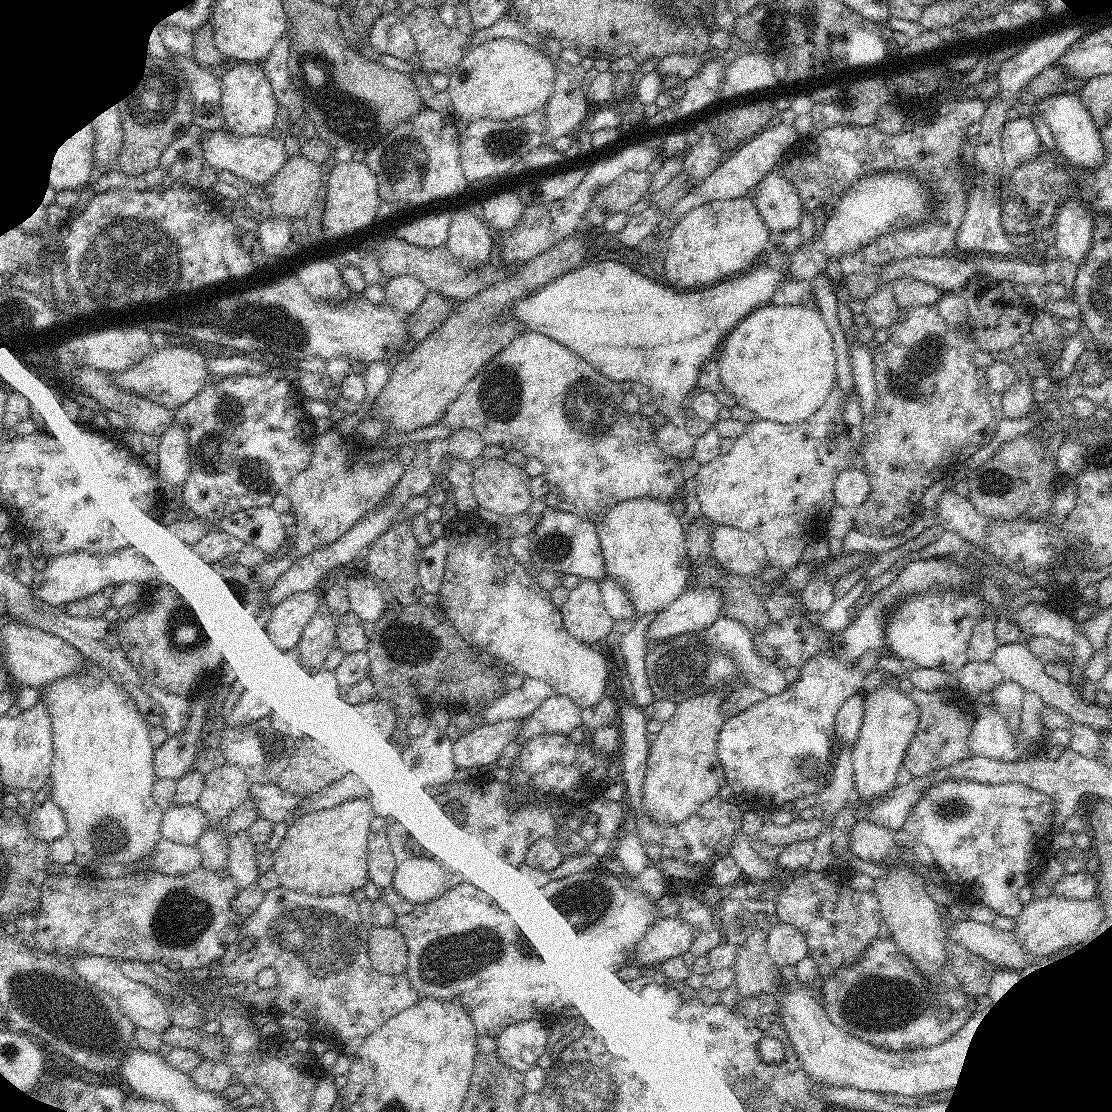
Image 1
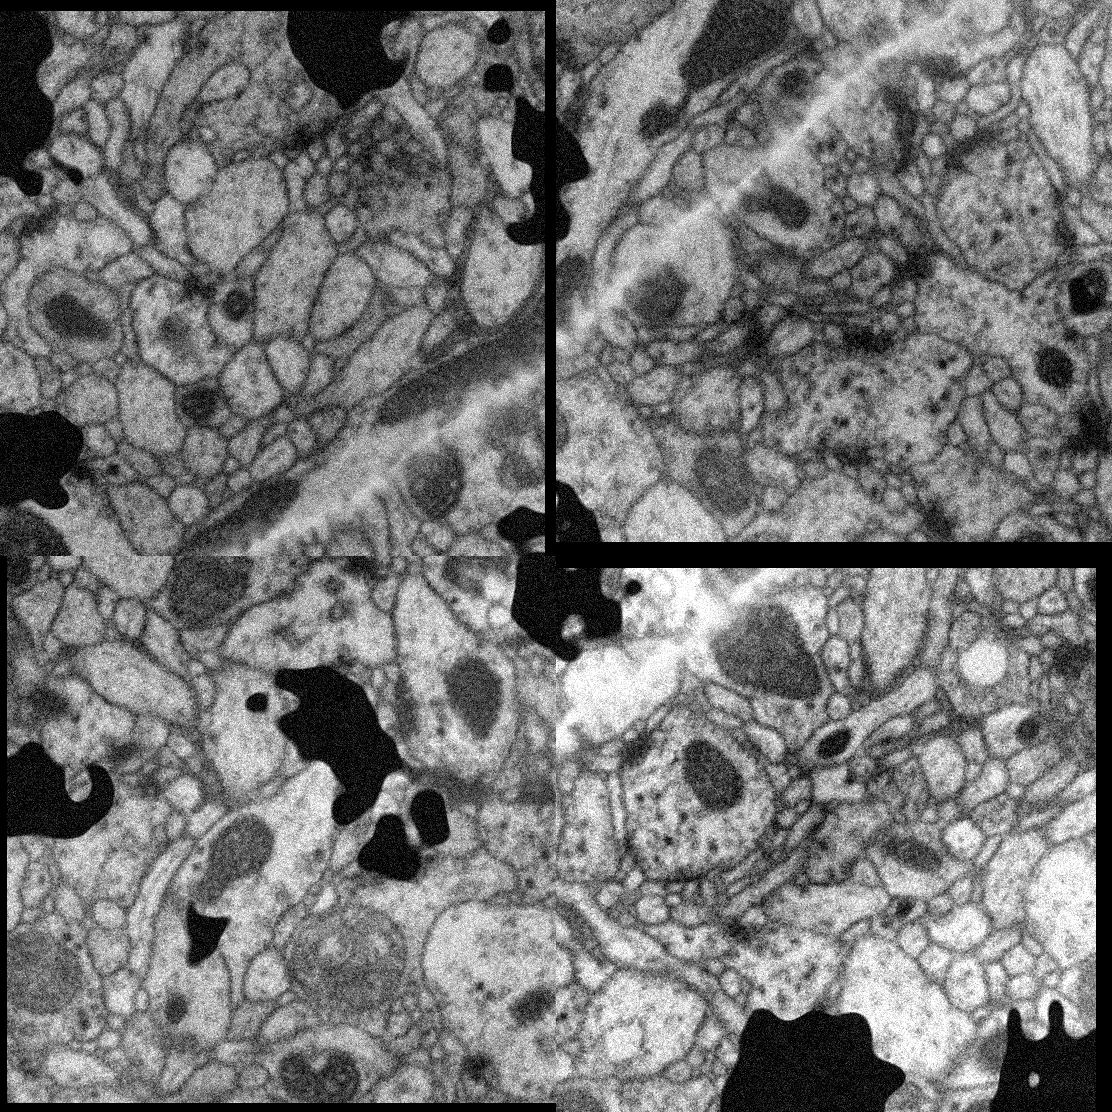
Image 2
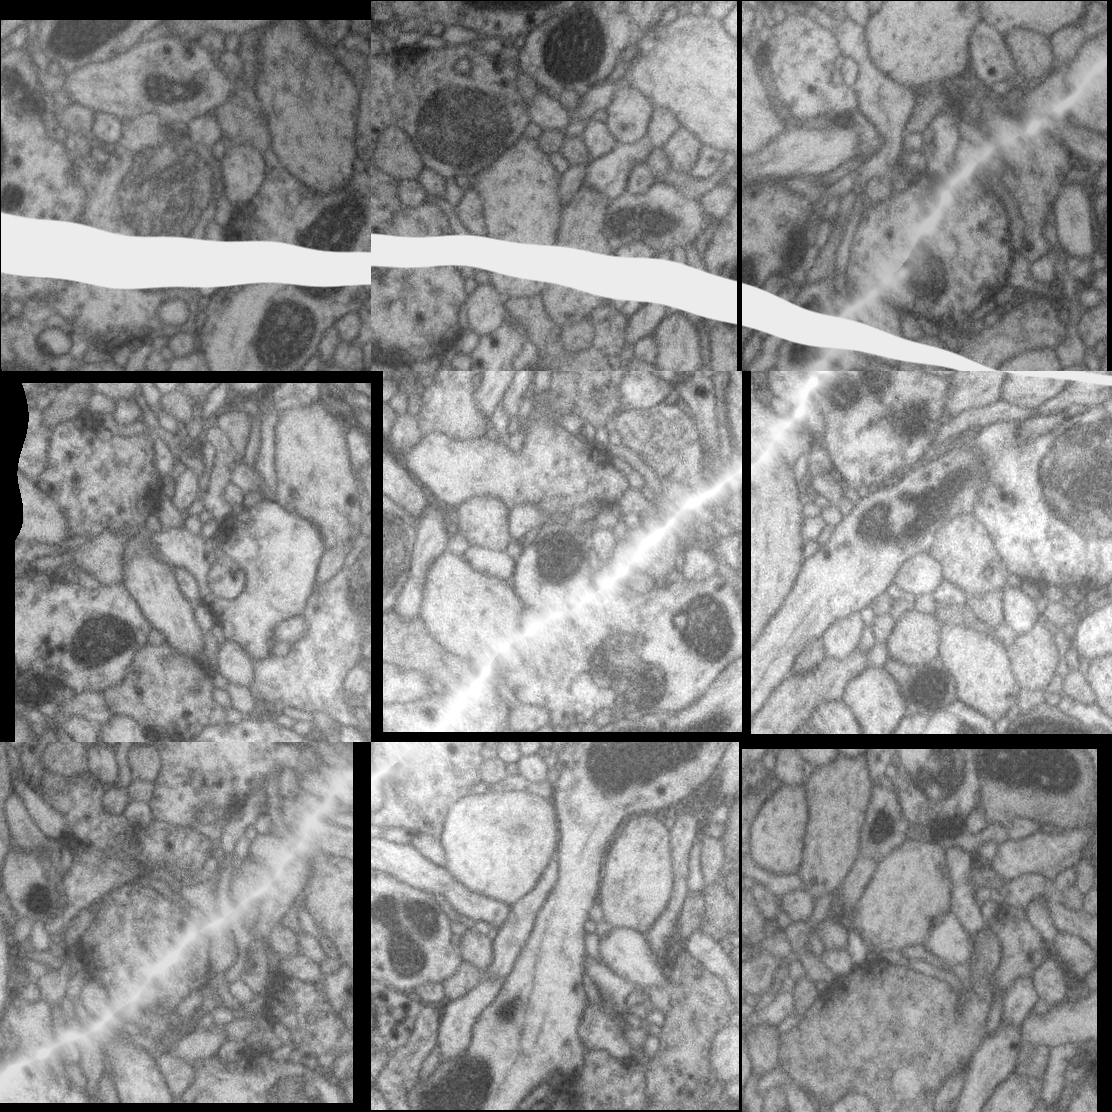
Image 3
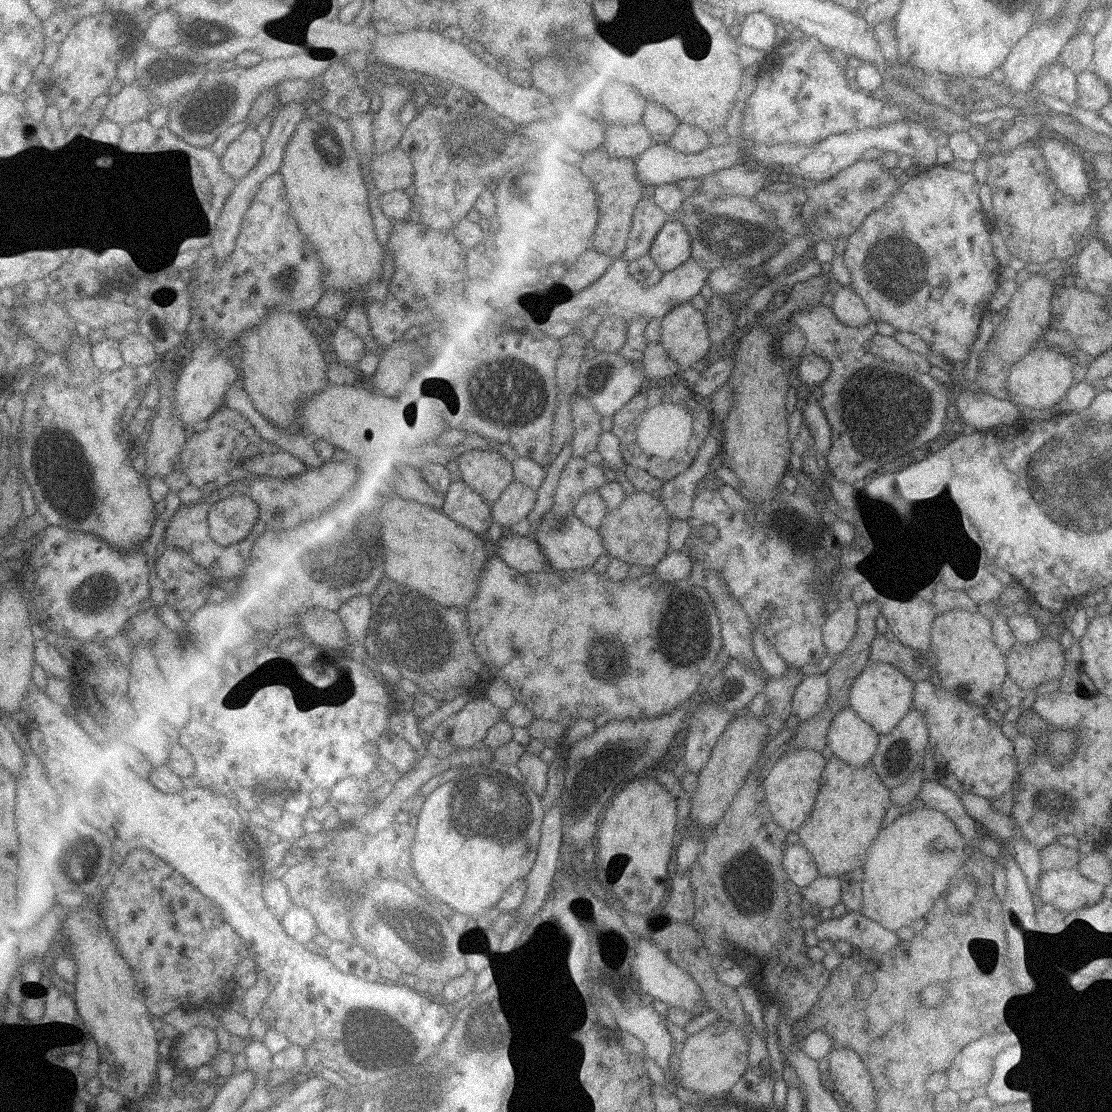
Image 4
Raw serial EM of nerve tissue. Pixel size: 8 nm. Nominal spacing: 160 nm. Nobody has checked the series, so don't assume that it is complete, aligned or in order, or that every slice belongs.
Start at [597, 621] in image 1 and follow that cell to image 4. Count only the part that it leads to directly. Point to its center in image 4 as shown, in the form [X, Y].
[487, 473]

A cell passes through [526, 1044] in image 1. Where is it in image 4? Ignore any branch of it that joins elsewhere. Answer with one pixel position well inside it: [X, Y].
[240, 160]

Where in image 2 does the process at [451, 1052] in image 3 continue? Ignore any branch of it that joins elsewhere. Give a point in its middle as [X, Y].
[656, 178]

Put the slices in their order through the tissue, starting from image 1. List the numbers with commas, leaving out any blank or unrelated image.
1, 3, 2, 4

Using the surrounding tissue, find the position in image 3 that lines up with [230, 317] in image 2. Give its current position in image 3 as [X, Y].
[885, 792]

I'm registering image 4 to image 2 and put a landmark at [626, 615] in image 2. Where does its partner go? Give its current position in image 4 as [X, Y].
[1011, 442]

